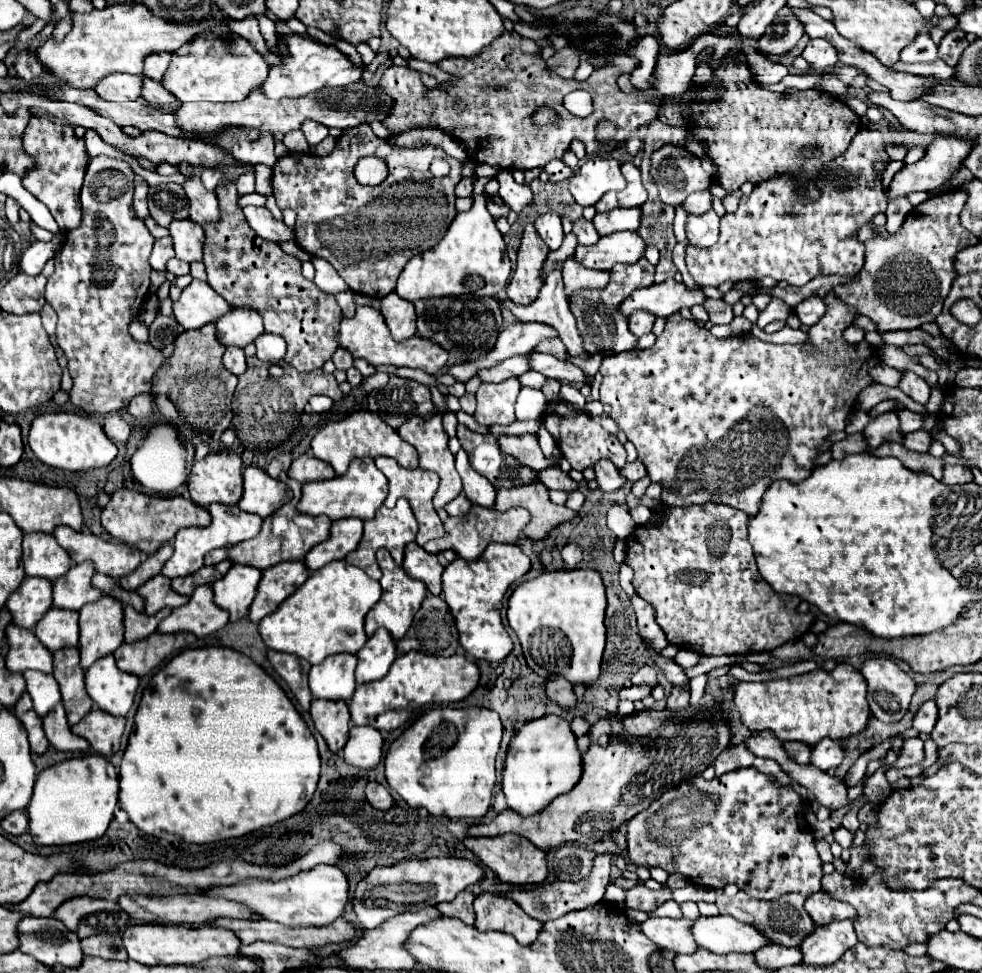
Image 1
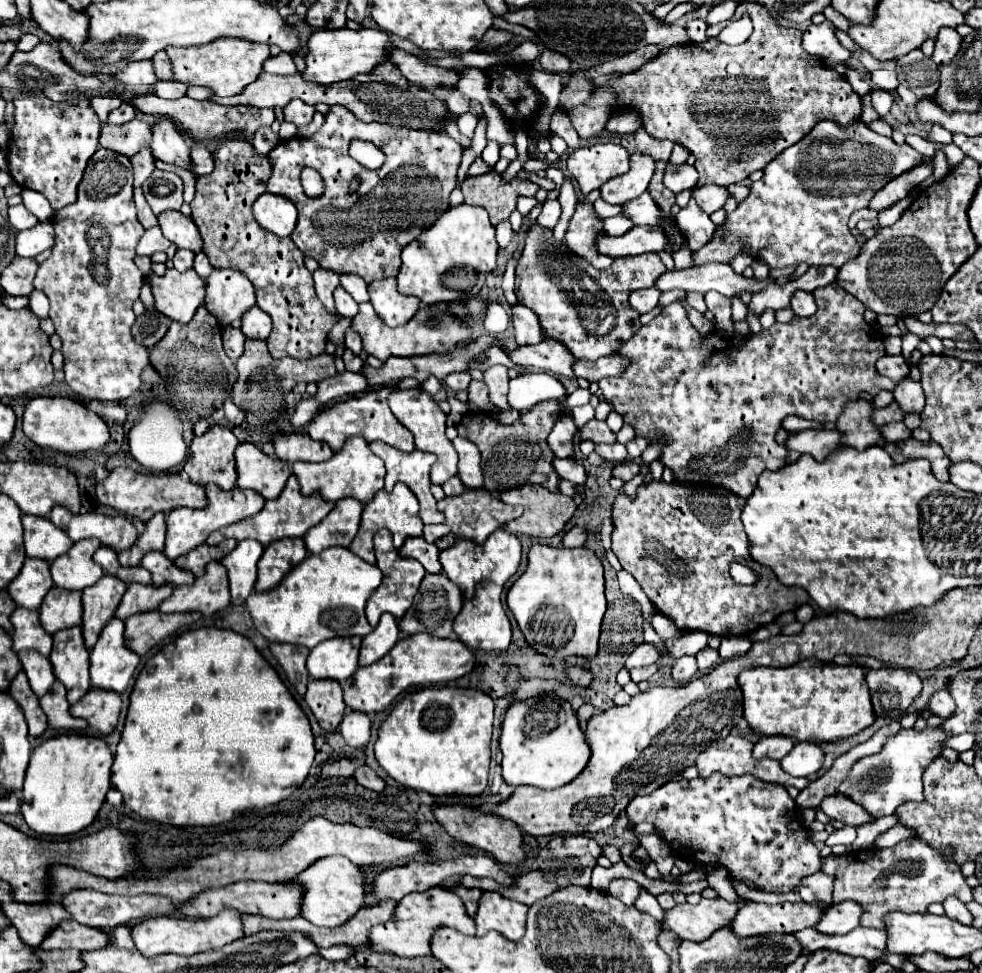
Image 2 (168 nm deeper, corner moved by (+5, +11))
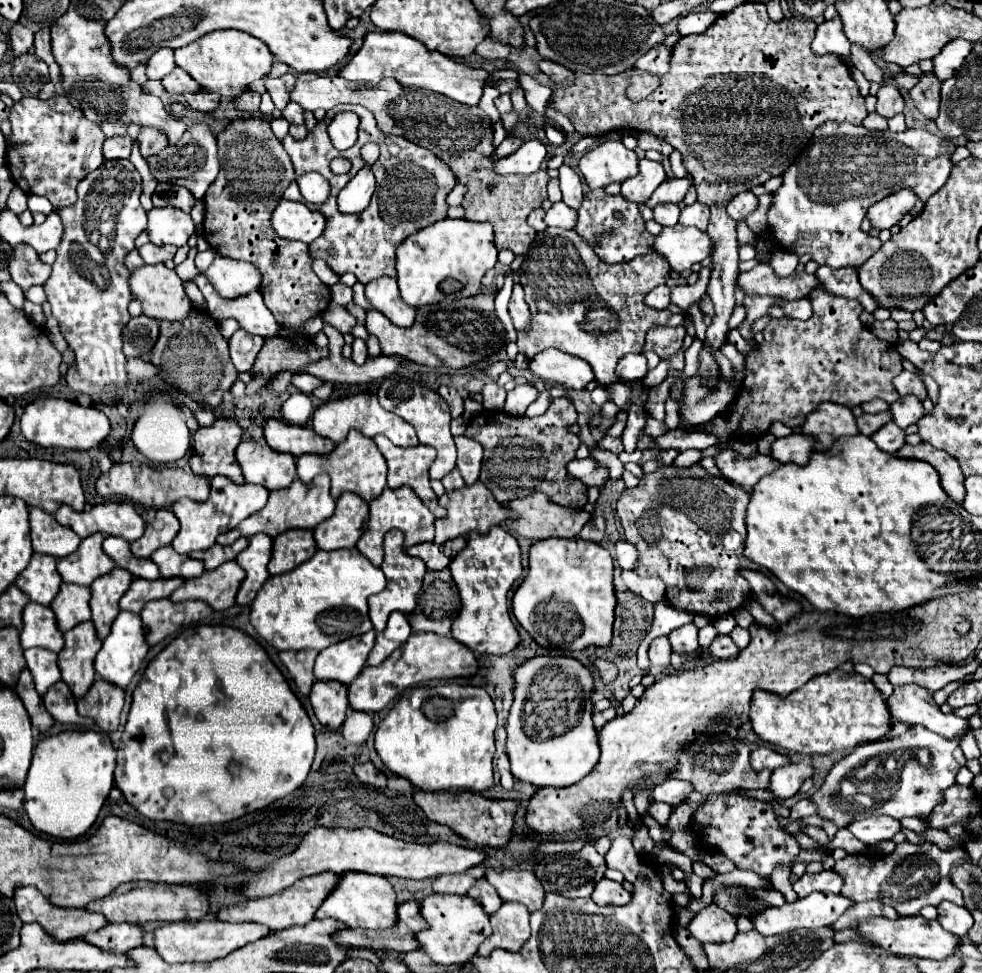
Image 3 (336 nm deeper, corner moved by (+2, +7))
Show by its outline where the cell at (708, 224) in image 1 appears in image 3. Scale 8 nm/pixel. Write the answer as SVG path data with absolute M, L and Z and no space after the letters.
M698 201L694 205L684 207L682 213L680 213L680 223L682 225L694 225L698 229L706 229L708 227L708 219L710 219L708 205L702 205Z

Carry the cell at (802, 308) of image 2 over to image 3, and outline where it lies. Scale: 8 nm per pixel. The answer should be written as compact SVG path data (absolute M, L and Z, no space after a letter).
M800 299L800 301L784 301L782 311L786 317L790 319L808 319L812 315L812 305L808 299Z

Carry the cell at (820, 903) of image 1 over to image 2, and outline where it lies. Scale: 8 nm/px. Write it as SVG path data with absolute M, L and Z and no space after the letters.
M823 871L813 873L809 877L805 877L805 881L801 881L801 885L797 887L801 899L805 903L821 903L821 905L833 905L831 893L833 893L833 877L825 875Z

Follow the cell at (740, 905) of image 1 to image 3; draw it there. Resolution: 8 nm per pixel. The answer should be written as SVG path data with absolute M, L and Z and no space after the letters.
M712 903L694 915L688 931L702 943L732 941L736 935L736 917Z

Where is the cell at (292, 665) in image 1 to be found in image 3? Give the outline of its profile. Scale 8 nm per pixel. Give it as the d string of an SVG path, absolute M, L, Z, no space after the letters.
M302 649L302 651L280 651L280 659L282 663L288 667L292 679L298 685L298 691L302 695L308 695L316 677L312 673L314 669L314 659L316 659L318 651L314 649Z

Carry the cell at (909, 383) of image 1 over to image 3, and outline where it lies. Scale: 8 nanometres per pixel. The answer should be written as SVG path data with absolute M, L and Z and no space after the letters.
M908 395L908 397L902 397L900 401L896 401L894 405L890 405L890 413L892 413L894 423L900 429L906 429L906 427L918 423L920 417L924 417L924 407L920 401L916 401L916 397Z

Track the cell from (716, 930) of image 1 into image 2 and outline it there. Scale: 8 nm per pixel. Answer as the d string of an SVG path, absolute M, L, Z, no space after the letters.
M747 903L731 921L729 929L735 937L771 935L771 933L795 933L815 925L825 911L823 905L809 903Z

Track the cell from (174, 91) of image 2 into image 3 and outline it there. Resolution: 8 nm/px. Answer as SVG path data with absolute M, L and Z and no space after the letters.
M206 91L188 93L188 95L184 95L184 99L186 99L188 107L192 107L198 113L212 113L212 111L216 111L216 107L220 103L218 93L206 93Z

